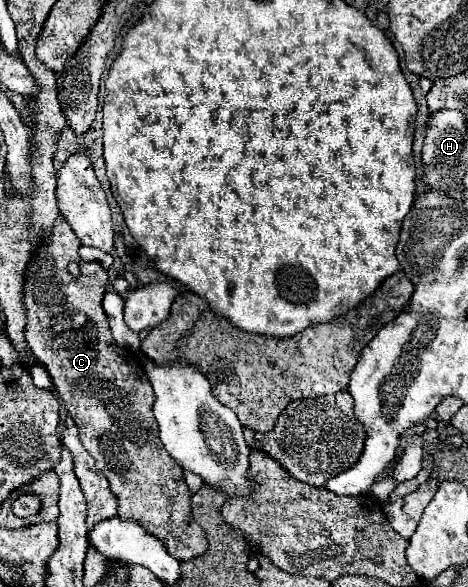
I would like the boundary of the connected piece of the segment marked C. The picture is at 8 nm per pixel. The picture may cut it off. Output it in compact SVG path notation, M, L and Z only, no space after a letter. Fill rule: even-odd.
M62 216L56 218L56 222L52 224L50 228L50 234L46 238L40 240L36 252L32 252L30 256L30 262L26 266L26 274L24 274L24 310L26 310L26 328L24 328L24 336L26 336L26 344L30 348L30 352L38 358L40 364L44 364L44 368L48 370L56 390L58 390L58 396L60 400L64 402L70 418L76 422L78 426L78 434L80 434L80 442L84 444L84 448L92 454L92 458L96 460L96 468L108 478L110 482L110 488L112 492L118 496L118 516L122 520L134 520L138 524L142 524L150 534L154 534L156 538L160 538L164 542L164 546L168 548L168 552L176 558L176 560L190 560L192 556L202 556L206 550L208 550L208 540L204 536L204 530L196 524L196 520L192 520L192 510L190 510L190 498L192 498L192 492L188 490L188 484L184 480L184 474L182 474L182 468L172 462L172 456L168 456L168 452L164 450L164 446L160 444L160 438L158 438L158 424L154 420L154 414L152 414L152 404L154 404L154 390L144 374L144 368L142 364L138 364L138 356L134 352L130 352L128 348L124 346L118 346L110 334L110 326L108 326L108 318L104 314L104 308L102 308L102 296L110 284L110 278L108 278L108 270L98 264L98 262L82 262L80 256L78 256L78 248L80 248L80 240L76 240L76 234L72 232L72 228L68 228L66 220ZM70 262L78 262L80 264L80 278L74 278L70 272L68 272L68 264Z

